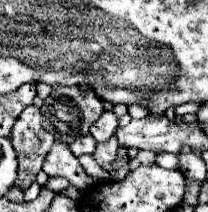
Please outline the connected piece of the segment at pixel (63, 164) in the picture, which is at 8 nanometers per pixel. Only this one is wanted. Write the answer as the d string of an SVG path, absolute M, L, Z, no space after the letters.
M54 142L52 150L48 152L42 170L48 176L62 176L66 178L72 186L76 186L78 190L88 190L92 188L96 182L94 178L90 178L82 166L78 164L78 158L68 150L68 146L64 142Z

